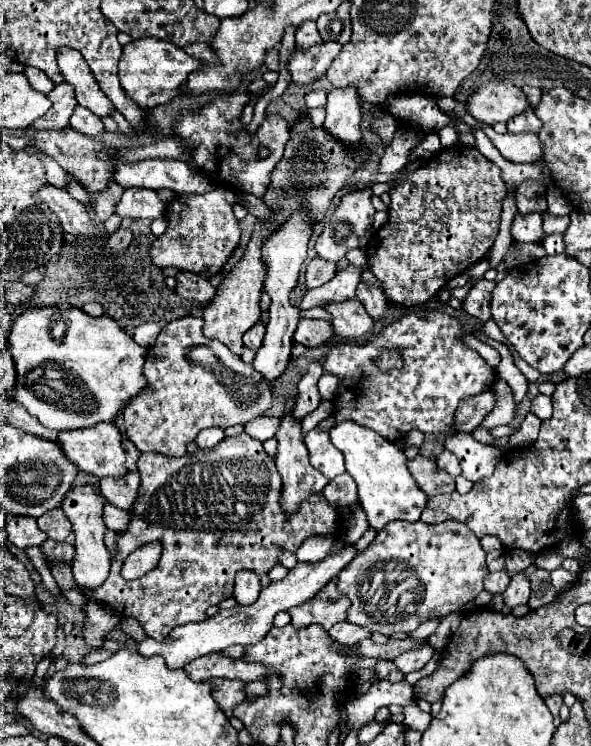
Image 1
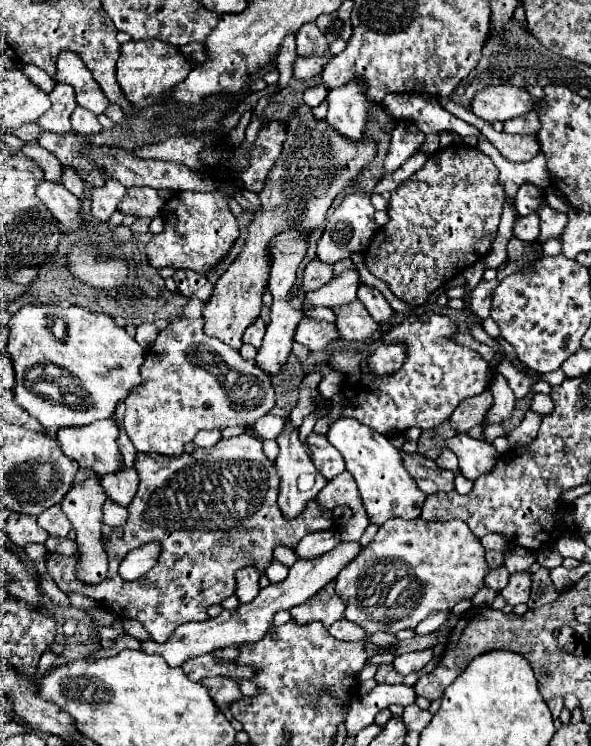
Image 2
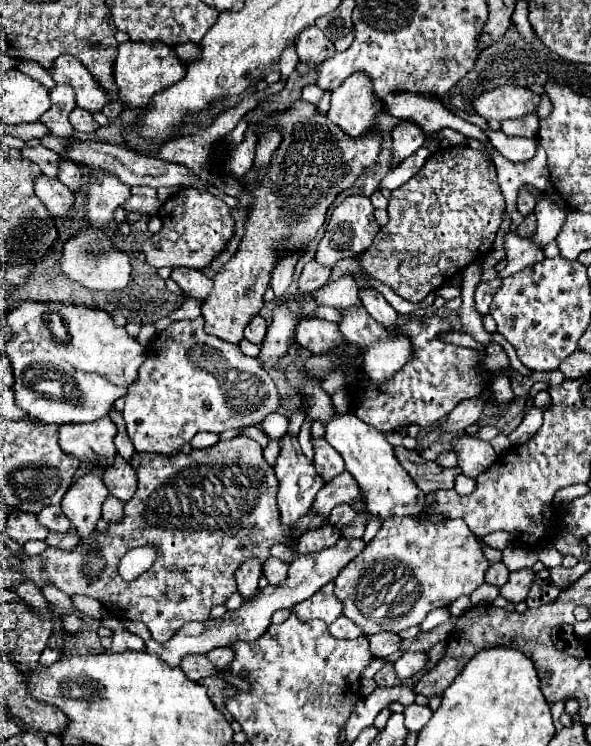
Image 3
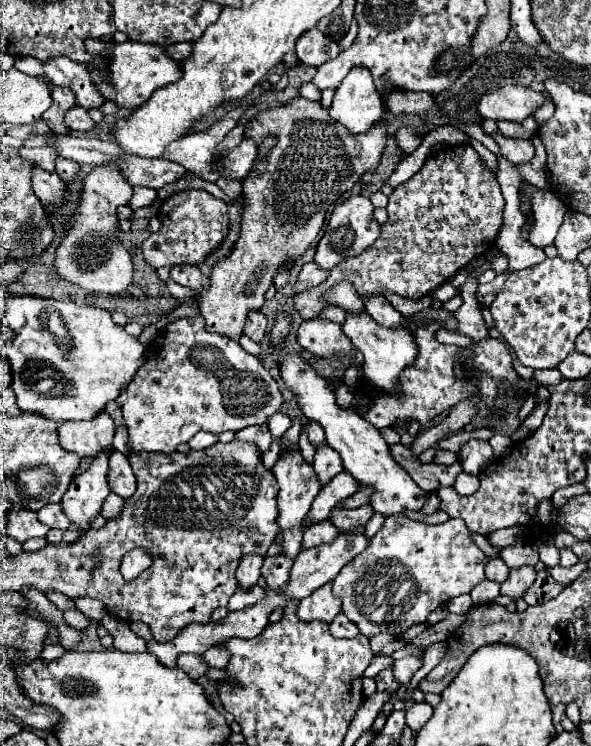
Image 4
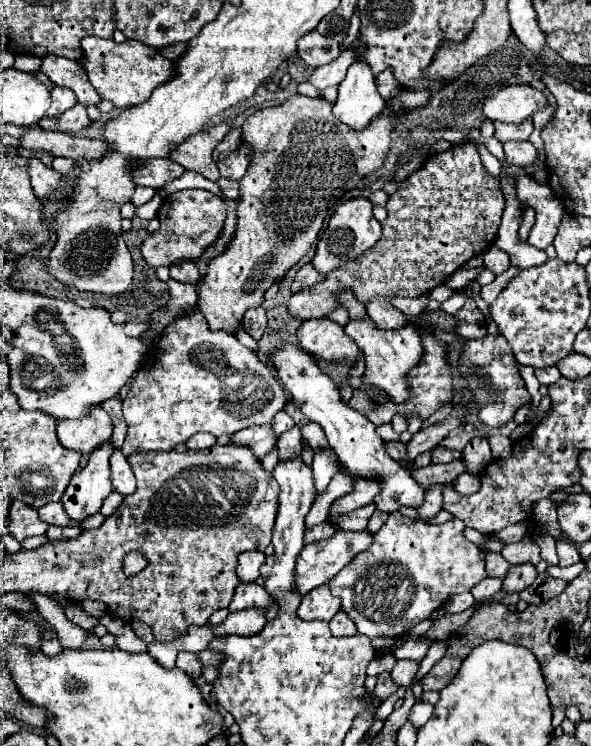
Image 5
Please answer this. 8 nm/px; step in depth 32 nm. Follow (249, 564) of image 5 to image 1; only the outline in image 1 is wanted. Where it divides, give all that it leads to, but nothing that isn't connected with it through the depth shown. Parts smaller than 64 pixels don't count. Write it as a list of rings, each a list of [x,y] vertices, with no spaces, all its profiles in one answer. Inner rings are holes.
[[[240,570],[234,580],[234,598],[238,604],[252,604],[260,594],[260,578],[252,570]]]

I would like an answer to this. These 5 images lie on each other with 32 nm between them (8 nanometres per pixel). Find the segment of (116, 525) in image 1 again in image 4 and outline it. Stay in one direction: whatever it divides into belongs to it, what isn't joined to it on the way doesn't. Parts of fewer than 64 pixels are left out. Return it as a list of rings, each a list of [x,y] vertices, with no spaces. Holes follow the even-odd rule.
[[[114,492],[104,500],[104,506],[102,506],[102,516],[106,518],[106,520],[110,520],[110,518],[116,518],[118,514],[120,514],[120,510],[122,510],[122,506],[124,506],[124,500],[120,500],[120,496],[116,496]]]

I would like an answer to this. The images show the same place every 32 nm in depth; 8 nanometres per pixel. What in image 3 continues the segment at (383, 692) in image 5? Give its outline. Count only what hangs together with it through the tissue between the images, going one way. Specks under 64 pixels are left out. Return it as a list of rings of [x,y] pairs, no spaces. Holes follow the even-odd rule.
[[[390,666],[382,668],[382,670],[374,676],[374,680],[376,680],[378,686],[398,686],[398,684],[400,684],[400,680],[396,678],[396,674],[394,674],[394,670],[392,670]]]

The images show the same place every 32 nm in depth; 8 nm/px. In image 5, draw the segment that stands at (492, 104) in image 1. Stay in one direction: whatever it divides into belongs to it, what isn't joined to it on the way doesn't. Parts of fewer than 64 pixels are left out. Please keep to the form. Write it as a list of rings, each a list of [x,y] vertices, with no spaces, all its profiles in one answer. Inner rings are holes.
[[[514,84],[506,86],[496,92],[490,100],[484,102],[484,114],[490,120],[506,122],[506,124],[520,124],[528,120],[534,112],[548,108],[548,98],[532,88],[530,84]]]

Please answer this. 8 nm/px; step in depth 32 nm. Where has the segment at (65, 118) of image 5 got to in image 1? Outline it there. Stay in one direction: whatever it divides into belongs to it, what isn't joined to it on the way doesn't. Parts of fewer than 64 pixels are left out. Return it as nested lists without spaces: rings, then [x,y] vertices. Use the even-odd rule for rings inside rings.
[[[76,106],[72,118],[70,118],[70,126],[86,136],[100,136],[104,132],[104,126],[100,122],[100,118],[96,114],[92,114],[88,108]]]

